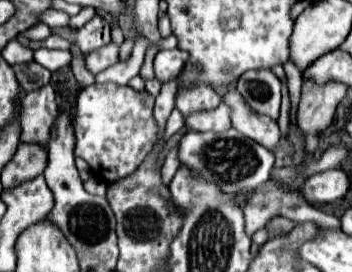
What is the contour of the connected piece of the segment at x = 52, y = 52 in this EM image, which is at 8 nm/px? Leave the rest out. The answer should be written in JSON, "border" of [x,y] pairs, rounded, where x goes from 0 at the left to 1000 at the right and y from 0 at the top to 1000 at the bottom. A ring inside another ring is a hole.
{"border":[[[111,173],[99,188],[99,224],[122,246],[134,246],[145,268],[168,261],[185,239],[202,239],[207,224],[207,195],[196,180],[134,180],[134,173]]]}

